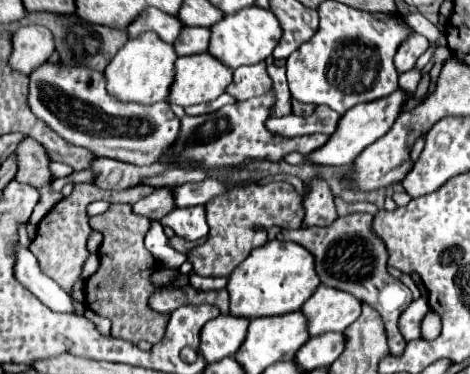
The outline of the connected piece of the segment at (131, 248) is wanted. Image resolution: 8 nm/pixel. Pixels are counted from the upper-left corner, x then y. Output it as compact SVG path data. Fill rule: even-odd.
M114 203L108 207L106 213L92 217L92 227L106 237L106 249L98 249L100 267L84 281L84 295L86 295L86 309L94 311L96 315L108 317L112 321L112 335L118 339L126 339L130 343L148 341L152 345L160 343L166 325L170 321L170 313L158 313L150 309L150 297L166 287L184 287L188 285L188 277L176 269L176 277L170 285L154 285L152 275L158 271L158 261L144 245L144 235L148 231L148 219L132 211L130 205Z

